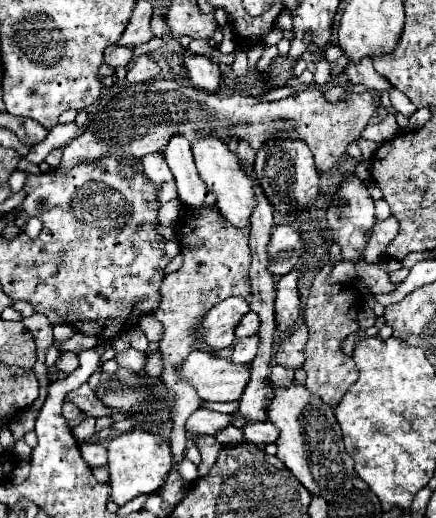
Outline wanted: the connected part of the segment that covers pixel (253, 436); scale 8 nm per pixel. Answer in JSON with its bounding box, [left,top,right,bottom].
[242,421,280,443]

